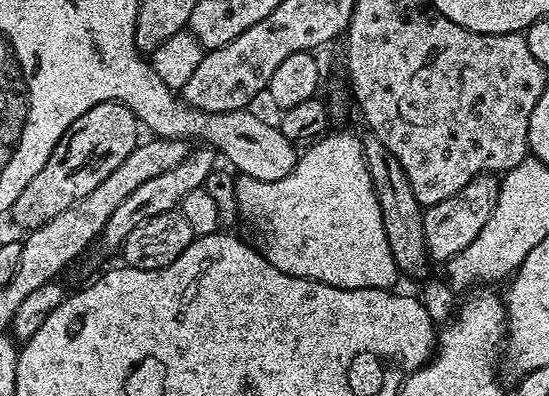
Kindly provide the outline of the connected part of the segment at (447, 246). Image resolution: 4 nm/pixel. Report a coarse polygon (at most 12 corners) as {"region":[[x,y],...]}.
{"region":[[481,175],[424,209],[433,262],[451,262],[494,215],[501,188]]}

